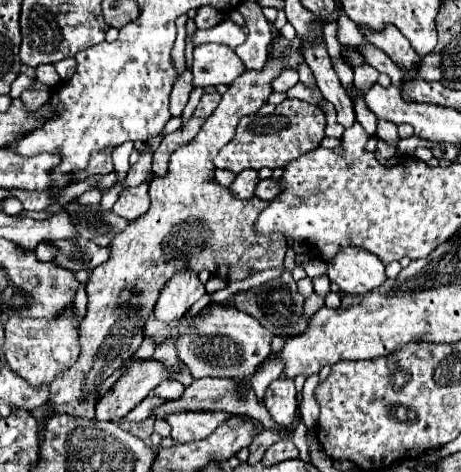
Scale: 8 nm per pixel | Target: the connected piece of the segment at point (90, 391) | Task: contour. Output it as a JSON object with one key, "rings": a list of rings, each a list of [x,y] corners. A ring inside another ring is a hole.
{"rings":[[[281,37],[279,41],[273,41],[271,45],[273,45],[273,57],[271,57],[271,59],[267,61],[267,65],[265,65],[265,71],[261,71],[261,73],[259,73],[259,71],[245,71],[245,73],[241,73],[241,75],[239,75],[239,77],[237,77],[237,79],[235,79],[235,81],[233,81],[233,83],[229,85],[229,89],[227,89],[227,93],[223,95],[223,99],[221,99],[221,103],[217,105],[217,109],[215,109],[215,113],[213,113],[211,117],[207,117],[207,121],[203,123],[203,127],[201,127],[201,131],[199,131],[199,135],[195,137],[195,141],[193,141],[193,143],[187,143],[185,147],[179,147],[179,149],[177,149],[177,151],[173,153],[173,159],[169,161],[169,175],[165,175],[165,177],[157,177],[155,181],[151,181],[151,183],[149,183],[149,197],[151,197],[151,207],[149,207],[149,211],[147,211],[145,215],[141,215],[139,219],[135,219],[135,221],[131,221],[131,223],[127,225],[127,229],[125,229],[125,231],[123,231],[121,235],[117,235],[117,239],[113,239],[113,243],[111,243],[111,247],[109,247],[109,259],[107,259],[107,261],[105,261],[103,265],[99,265],[97,269],[93,269],[93,271],[91,271],[91,277],[89,277],[89,281],[87,281],[87,297],[89,297],[89,303],[87,303],[87,315],[85,315],[85,317],[81,319],[81,339],[79,339],[79,341],[81,341],[81,355],[79,355],[79,359],[77,359],[77,363],[75,363],[75,365],[73,365],[71,369],[67,369],[67,371],[63,371],[61,375],[57,375],[57,377],[53,379],[53,383],[49,383],[49,387],[51,387],[51,395],[49,395],[49,405],[53,407],[53,413],[69,413],[69,415],[77,415],[77,417],[85,417],[85,419],[93,419],[93,417],[95,417],[97,421],[119,421],[119,419],[123,419],[123,417],[125,417],[125,415],[127,415],[127,413],[129,413],[129,411],[131,411],[133,407],[137,407],[137,405],[139,405],[139,403],[141,403],[141,401],[143,401],[143,399],[145,399],[145,397],[147,397],[147,395],[149,395],[149,393],[151,393],[151,391],[153,391],[153,389],[155,389],[155,387],[157,387],[159,383],[163,383],[163,381],[167,381],[167,379],[171,379],[171,375],[169,375],[169,369],[167,369],[167,367],[165,367],[163,363],[157,363],[157,361],[151,361],[151,359],[149,359],[149,361],[129,361],[129,363],[125,363],[125,361],[127,361],[127,359],[129,359],[129,357],[133,355],[133,351],[137,351],[137,349],[139,349],[139,345],[141,345],[141,341],[143,341],[143,337],[141,337],[141,323],[145,323],[145,315],[147,315],[149,311],[153,311],[153,307],[155,307],[155,301],[157,301],[157,295],[159,295],[159,291],[161,291],[161,283],[165,283],[165,279],[169,279],[169,275],[173,275],[173,271],[179,271],[181,267],[193,267],[195,271],[201,271],[201,269],[209,269],[209,271],[211,271],[213,275],[219,275],[219,277],[221,277],[221,279],[225,279],[225,281],[239,281],[239,279],[245,279],[245,277],[249,277],[249,273],[251,273],[251,271],[263,271],[263,269],[273,269],[273,267],[281,267],[281,265],[283,265],[283,259],[285,259],[285,251],[287,251],[287,241],[285,241],[285,237],[283,237],[281,233],[267,233],[267,235],[263,235],[263,233],[257,233],[257,231],[255,231],[255,225],[253,225],[253,223],[255,223],[255,219],[257,219],[257,215],[259,215],[259,211],[263,211],[265,207],[269,207],[269,203],[267,203],[267,201],[263,201],[263,199],[259,199],[259,197],[251,197],[251,199],[237,199],[237,197],[235,197],[235,195],[231,193],[231,189],[229,189],[229,187],[221,187],[221,185],[219,185],[219,183],[215,181],[215,167],[213,167],[213,163],[211,163],[211,161],[213,161],[213,157],[215,157],[215,155],[219,153],[219,149],[221,149],[223,145],[227,145],[227,143],[229,143],[229,141],[231,141],[231,139],[235,137],[235,127],[237,127],[237,123],[239,123],[239,119],[241,119],[241,117],[245,117],[245,115],[253,115],[253,113],[257,113],[257,111],[259,111],[259,107],[261,107],[263,103],[267,103],[267,97],[271,95],[271,81],[273,81],[273,79],[275,79],[275,77],[277,77],[277,75],[279,75],[279,73],[281,73],[281,71],[283,71],[285,67],[293,67],[293,69],[295,69],[295,67],[299,65],[299,63],[303,63],[303,59],[301,59],[301,53],[299,53],[299,47],[301,47],[301,43],[299,43],[299,39],[295,39],[293,43],[289,43],[287,39],[283,39],[283,37]],[[125,285],[133,285],[133,287],[137,287],[137,289],[141,289],[141,297],[137,297],[137,299],[133,299],[133,303],[129,303],[129,307],[121,307],[121,311],[117,311],[117,293],[119,293],[119,291],[121,291],[121,287],[125,287]],[[123,363],[125,363],[125,365],[129,365],[129,371],[127,371],[127,373],[125,373],[125,375],[123,375],[123,377],[121,377],[121,379],[119,379],[119,381],[117,381],[117,383],[115,383],[115,385],[111,387],[111,391],[109,391],[109,393],[107,393],[107,395],[105,395],[105,397],[103,397],[103,399],[101,399],[101,401],[97,403],[95,399],[97,399],[97,393],[99,393],[99,387],[101,387],[101,383],[105,383],[105,381],[107,381],[107,377],[111,377],[111,373],[113,373],[113,371],[117,371],[117,369],[119,369],[119,367],[121,367]]]}

